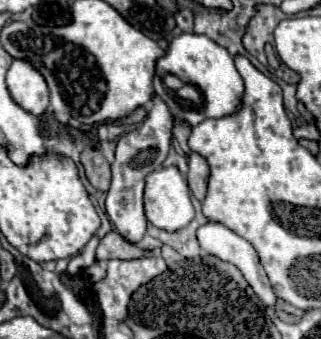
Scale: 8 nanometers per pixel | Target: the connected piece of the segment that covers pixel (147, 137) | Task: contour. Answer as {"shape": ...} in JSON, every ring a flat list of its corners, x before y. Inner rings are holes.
{"shape":[[152,99,152,109,148,111,148,117,144,123,140,123,132,133,120,137,116,147,116,161,112,163,112,185,106,195,106,213,110,221,114,223,116,231,128,239,130,243,136,243,146,233,146,217,142,207,142,193,144,193,144,177,158,169,168,151,172,141,172,127,174,127,174,115,170,113,168,105,160,99]]}

